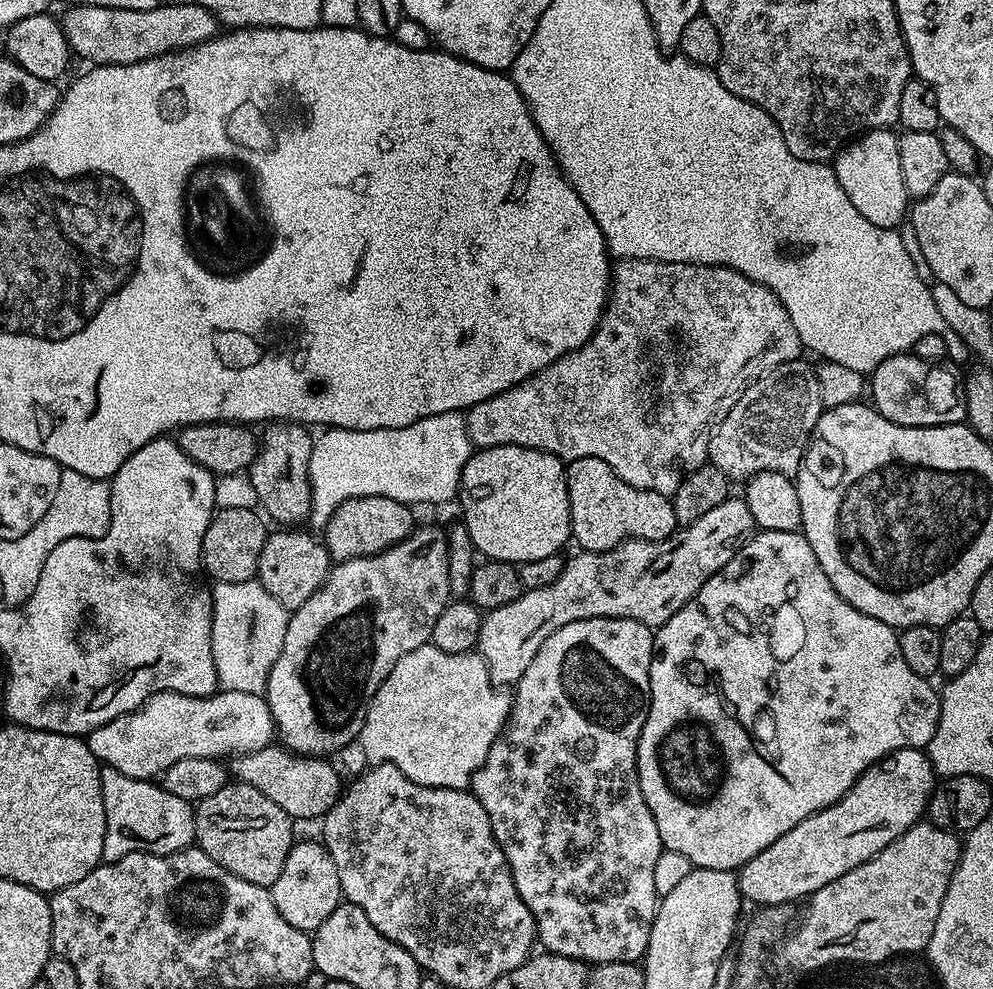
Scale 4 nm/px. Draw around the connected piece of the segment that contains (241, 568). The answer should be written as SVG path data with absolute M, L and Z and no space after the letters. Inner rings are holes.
M221 508L213 515L200 547L203 571L209 572L213 581L246 582L257 575L262 546L270 535L269 529L264 529L263 519L265 517L259 511L250 509Z

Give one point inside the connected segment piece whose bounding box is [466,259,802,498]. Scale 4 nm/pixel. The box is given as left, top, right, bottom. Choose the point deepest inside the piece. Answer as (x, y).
(677, 344)

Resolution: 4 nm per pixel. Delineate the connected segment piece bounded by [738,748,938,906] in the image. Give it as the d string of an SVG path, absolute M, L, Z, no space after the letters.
M903 748L891 752L876 764L871 764L860 775L858 782L854 782L854 786L850 786L850 790L846 790L846 794L838 798L838 802L798 822L794 830L786 830L786 834L782 834L778 842L766 846L762 854L750 858L750 862L742 865L738 870L741 897L747 903L749 900L750 903L756 904L755 906L788 906L791 905L791 900L796 900L799 896L807 898L813 892L822 890L822 886L834 882L834 878L842 878L842 874L854 870L854 866L862 866L862 862L874 858L874 854L890 846L894 838L906 834L906 830L921 823L925 819L928 800L937 783L936 771L932 769L931 762L921 749Z

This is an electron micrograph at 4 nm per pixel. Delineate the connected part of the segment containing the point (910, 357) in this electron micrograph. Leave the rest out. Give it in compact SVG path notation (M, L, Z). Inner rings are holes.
M897 354L883 360L870 373L871 403L876 411L881 412L887 420L907 428L937 428L943 424L965 423L964 415L968 412L968 396L964 393L964 380L948 365L948 362L923 360L915 354Z

